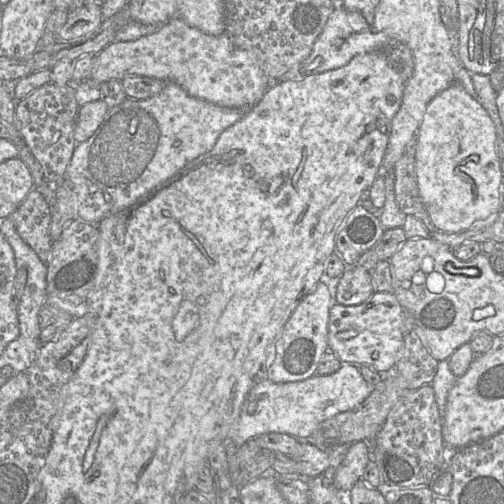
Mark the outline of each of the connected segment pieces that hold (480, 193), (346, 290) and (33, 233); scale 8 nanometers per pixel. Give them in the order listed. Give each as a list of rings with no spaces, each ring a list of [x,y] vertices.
[[[453,84],[429,102],[416,137],[415,171],[418,190],[438,232],[465,230],[475,221],[486,219],[502,210],[500,184],[503,174],[496,153],[496,130],[486,110],[463,87]]]
[[[346,265],[337,287],[336,302],[343,305],[358,305],[374,293],[369,270],[356,265]]]
[[[33,188],[10,217],[20,237],[47,267],[53,242],[49,234],[51,211],[44,197]]]

